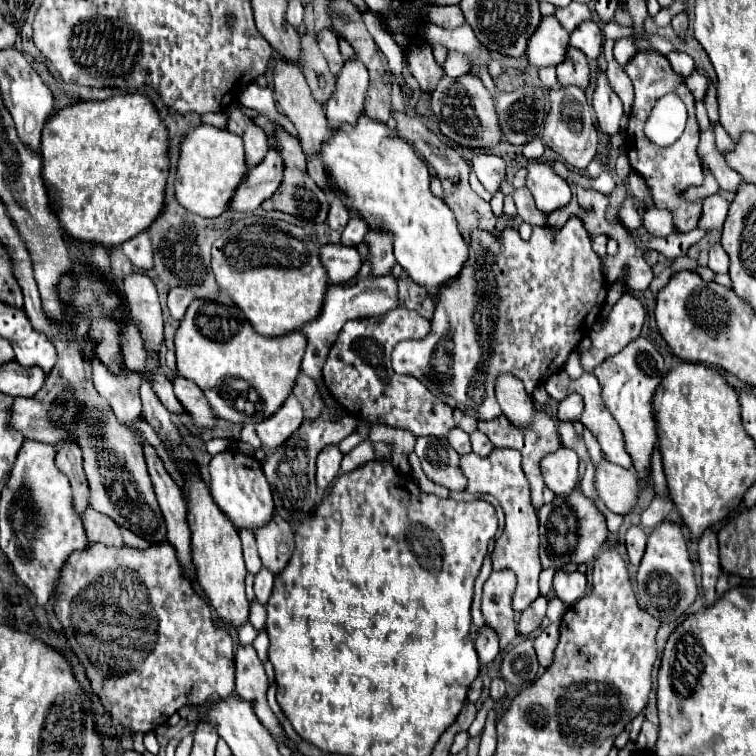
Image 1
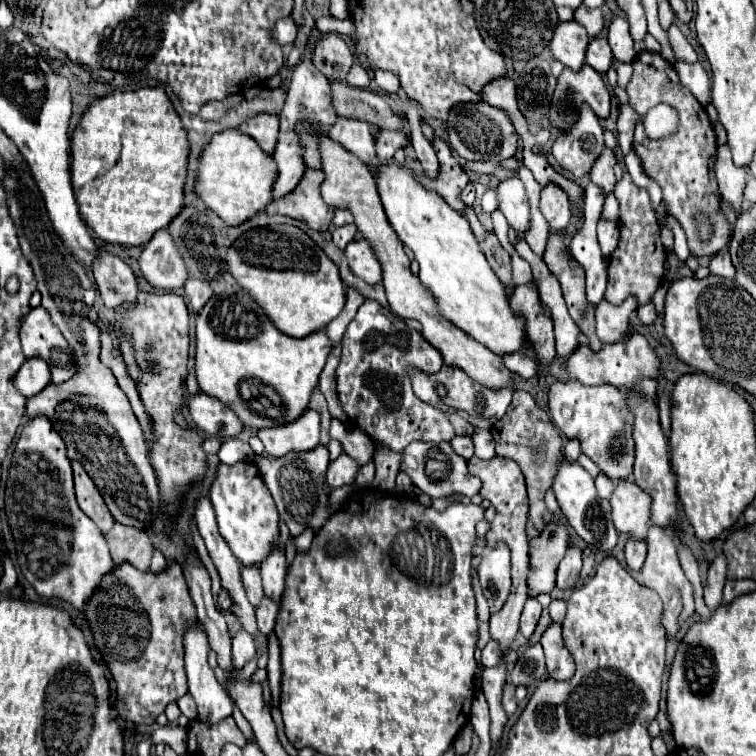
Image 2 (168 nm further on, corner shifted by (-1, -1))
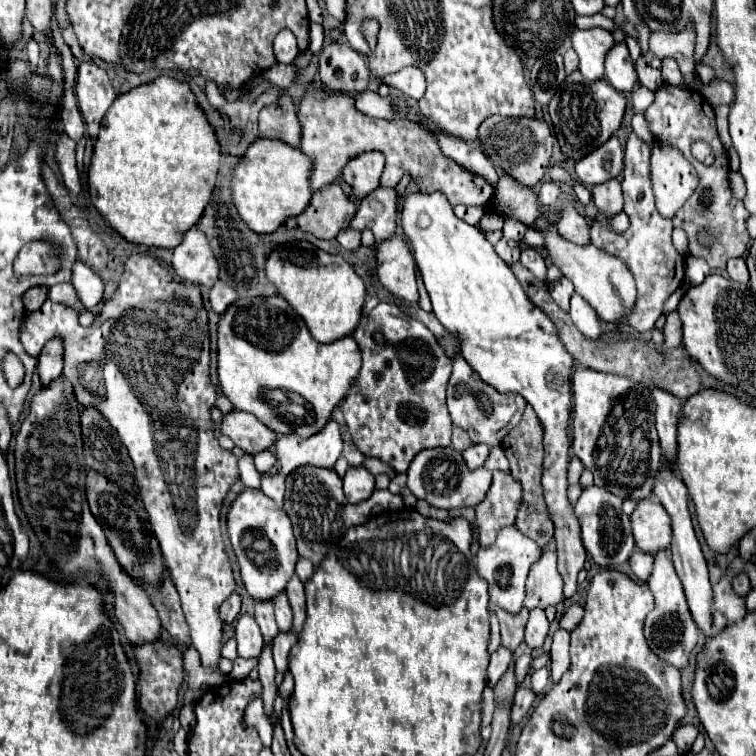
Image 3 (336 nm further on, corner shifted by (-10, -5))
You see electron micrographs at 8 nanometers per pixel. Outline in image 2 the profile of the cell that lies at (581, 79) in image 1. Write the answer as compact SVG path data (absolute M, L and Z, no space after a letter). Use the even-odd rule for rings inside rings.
M588 64L582 66L582 70L564 70L558 76L558 86L552 100L550 120L556 128L568 130L574 120L576 112L582 104L590 104L596 116L606 118L610 114L610 92L604 86L602 76Z

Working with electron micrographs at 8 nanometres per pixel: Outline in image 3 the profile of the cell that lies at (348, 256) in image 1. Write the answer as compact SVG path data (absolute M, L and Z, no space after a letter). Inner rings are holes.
M403 236L385 240L377 250L377 274L379 282L393 292L397 298L407 300L409 304L419 302L415 258Z

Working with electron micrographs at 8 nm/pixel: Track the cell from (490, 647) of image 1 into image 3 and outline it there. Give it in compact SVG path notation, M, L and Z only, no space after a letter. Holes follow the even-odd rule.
M503 644L491 654L489 666L487 666L487 680L489 680L489 686L491 686L491 688L493 688L493 686L499 682L499 678L507 672L507 668L509 668L511 662L513 662L513 654L511 654L511 650L507 650L507 646L503 646Z

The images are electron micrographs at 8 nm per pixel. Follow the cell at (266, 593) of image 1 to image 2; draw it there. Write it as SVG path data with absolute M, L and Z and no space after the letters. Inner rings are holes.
M262 598L262 602L256 606L256 622L258 628L268 634L274 628L276 622L276 612L278 612L278 602L274 602L272 598Z

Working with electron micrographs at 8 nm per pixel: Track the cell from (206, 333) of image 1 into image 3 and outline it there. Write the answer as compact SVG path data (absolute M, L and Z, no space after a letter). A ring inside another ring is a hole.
M283 296L271 298L239 298L221 316L219 322L219 382L223 394L235 404L237 410L249 412L265 422L277 434L297 434L309 438L325 428L331 420L331 412L349 394L353 380L361 370L359 344L353 336L341 338L339 342L319 344L311 338L307 324Z

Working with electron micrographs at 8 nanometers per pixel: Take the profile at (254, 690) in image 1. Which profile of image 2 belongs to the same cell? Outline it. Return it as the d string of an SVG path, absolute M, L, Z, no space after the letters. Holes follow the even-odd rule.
M238 630L232 638L232 664L236 670L242 670L256 656L256 642L246 630Z

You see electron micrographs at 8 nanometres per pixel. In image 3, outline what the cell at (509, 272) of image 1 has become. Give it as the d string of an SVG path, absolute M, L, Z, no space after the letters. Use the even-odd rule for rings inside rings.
M455 356L453 360L453 376L447 386L447 406L453 424L469 432L473 444L485 442L489 446L501 444L507 430L511 430L519 422L525 410L525 404L501 404L501 394L495 388L481 382L481 378L461 356Z

